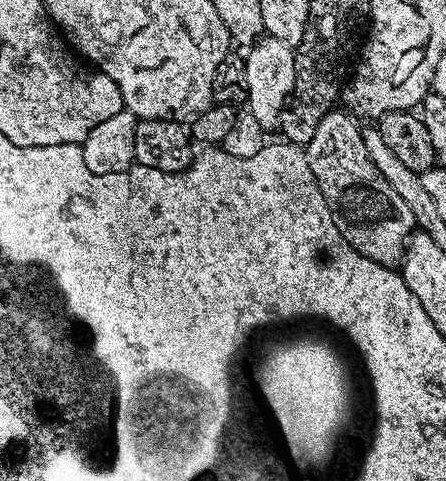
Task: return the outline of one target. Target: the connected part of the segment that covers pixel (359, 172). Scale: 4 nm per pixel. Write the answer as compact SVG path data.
M345 109L331 110L327 117L323 117L319 129L315 129L315 137L311 137L311 141L303 147L309 162L309 174L312 182L317 184L317 189L323 193L327 214L333 218L333 226L342 240L354 247L364 259L396 268L404 259L405 246L409 244L409 237L415 230L413 215L407 201L403 201L403 197L391 189L387 177L383 177L383 173L379 173L371 161L362 128L357 128L356 122L358 120Z

